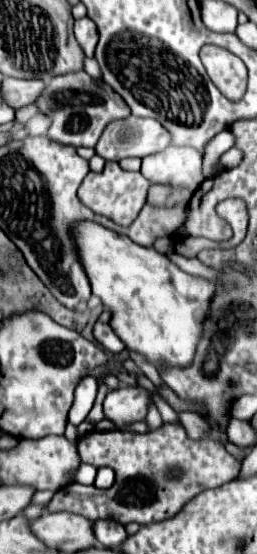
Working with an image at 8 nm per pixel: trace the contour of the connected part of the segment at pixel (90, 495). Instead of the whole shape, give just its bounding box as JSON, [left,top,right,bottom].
[47,422,241,524]

